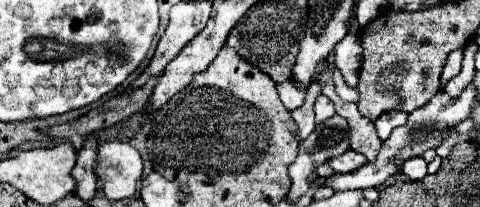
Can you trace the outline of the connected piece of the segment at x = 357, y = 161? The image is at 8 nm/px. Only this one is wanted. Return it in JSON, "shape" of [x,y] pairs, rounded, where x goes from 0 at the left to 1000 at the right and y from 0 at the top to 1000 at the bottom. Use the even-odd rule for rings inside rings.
{"shape":[[[723,725],[723,734],[715,734],[710,754],[702,754],[702,763],[694,763],[694,773],[681,773],[681,792],[685,792],[698,831],[731,831],[731,821],[740,821],[740,812],[752,812],[756,783],[765,792],[765,763],[748,754],[748,744],[735,734],[735,725]]]}

